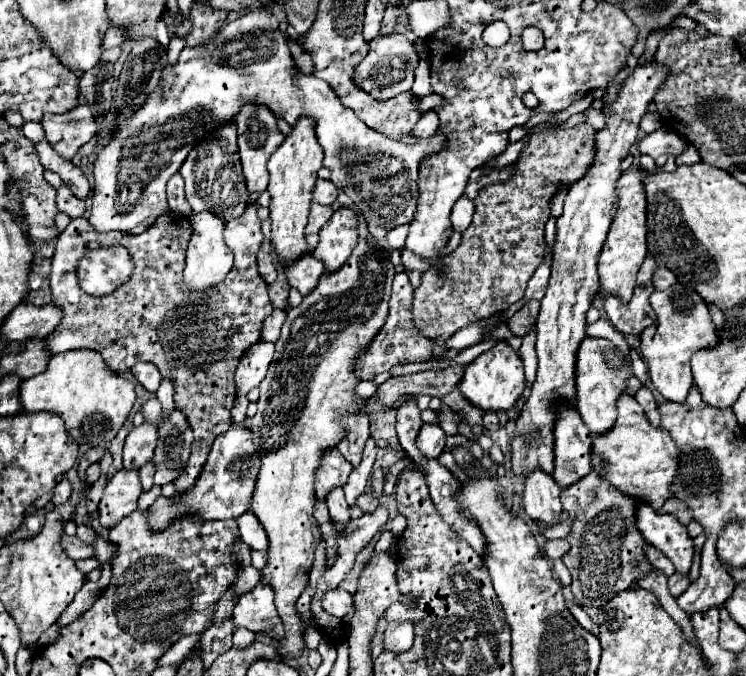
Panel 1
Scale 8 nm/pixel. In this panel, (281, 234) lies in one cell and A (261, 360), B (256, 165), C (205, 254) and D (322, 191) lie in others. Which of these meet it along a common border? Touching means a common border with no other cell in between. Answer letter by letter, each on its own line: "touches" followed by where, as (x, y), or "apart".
A: apart
B: touches (268, 159)
C: apart
D: touches (312, 189)

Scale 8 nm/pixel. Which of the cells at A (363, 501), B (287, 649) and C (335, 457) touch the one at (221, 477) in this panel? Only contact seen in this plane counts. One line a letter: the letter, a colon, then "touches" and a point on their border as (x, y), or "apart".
A: apart
B: touches (254, 481)
C: apart

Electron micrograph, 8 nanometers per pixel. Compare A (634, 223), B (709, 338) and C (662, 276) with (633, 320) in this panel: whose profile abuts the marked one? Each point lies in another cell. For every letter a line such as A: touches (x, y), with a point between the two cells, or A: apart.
A: touches (633, 288)
B: touches (652, 307)
C: touches (652, 279)

